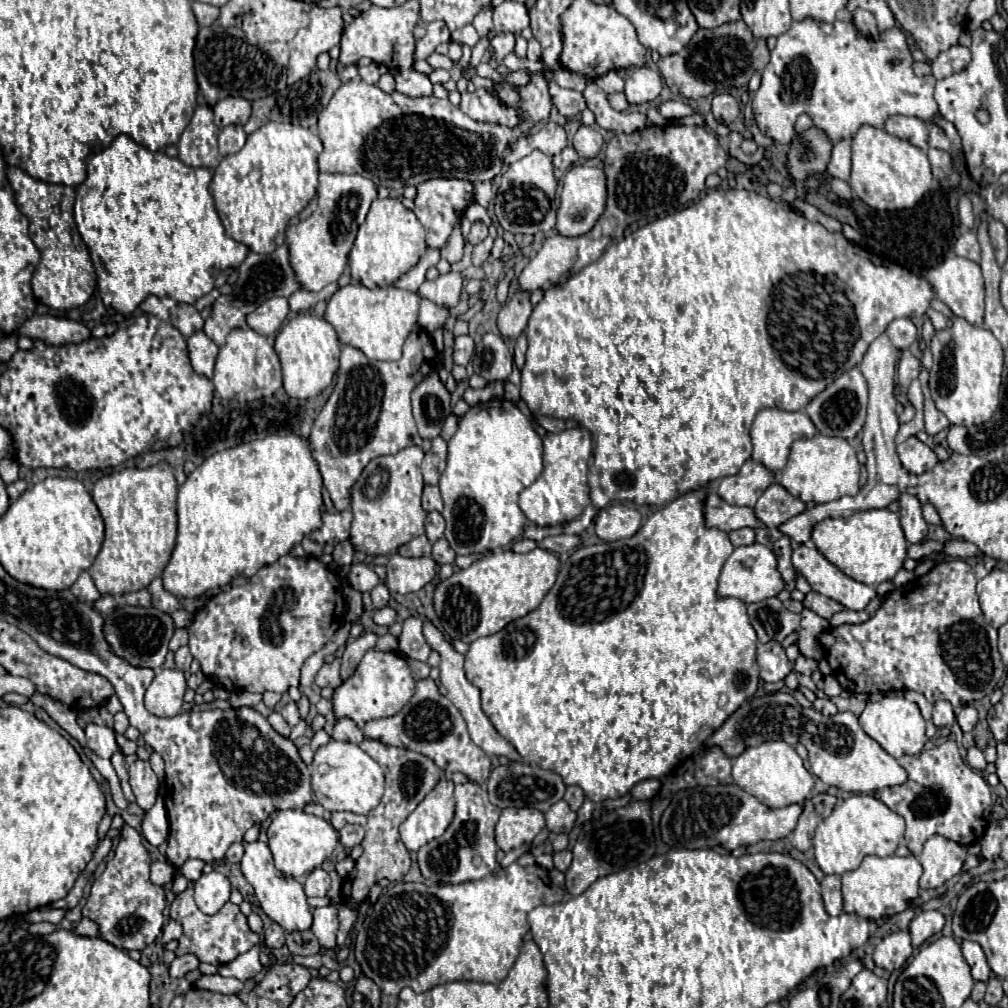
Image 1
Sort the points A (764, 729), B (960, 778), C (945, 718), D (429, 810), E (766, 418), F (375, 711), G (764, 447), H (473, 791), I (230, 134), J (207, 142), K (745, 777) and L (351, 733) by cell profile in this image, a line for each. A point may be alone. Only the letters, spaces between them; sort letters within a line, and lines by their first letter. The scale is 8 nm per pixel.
A
B
C
D
E G
F
H
I
J
K
L

